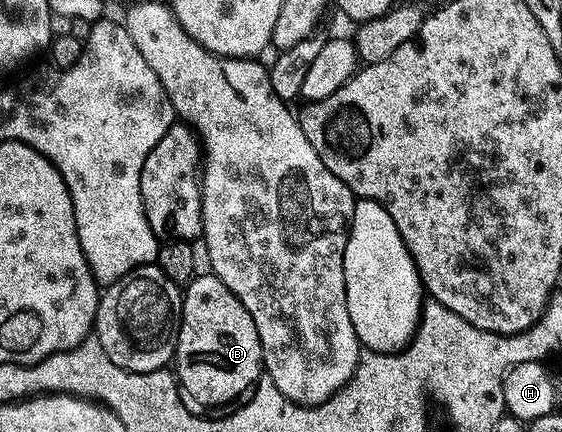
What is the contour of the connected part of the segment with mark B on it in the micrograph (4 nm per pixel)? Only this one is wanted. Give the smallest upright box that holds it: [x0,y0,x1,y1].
[173,275,265,414]

